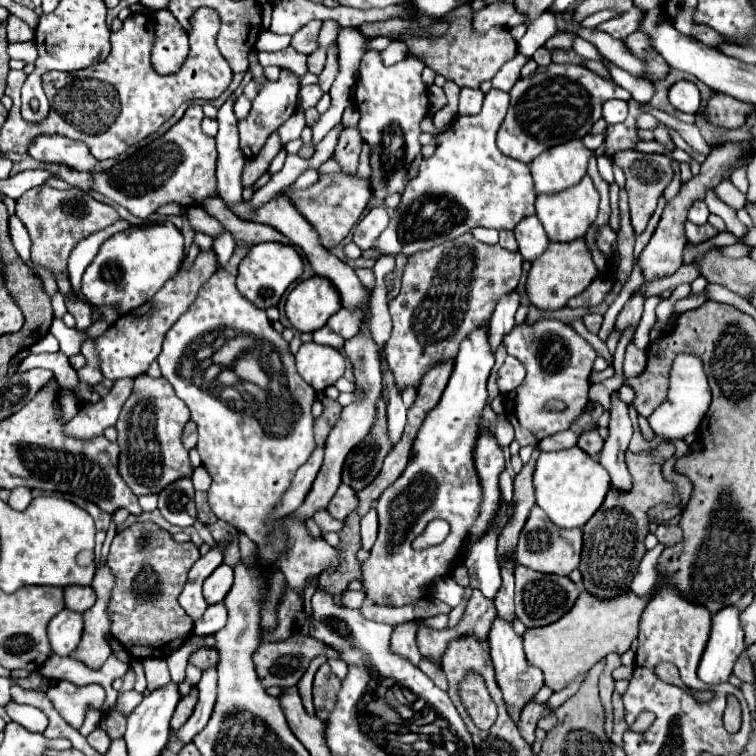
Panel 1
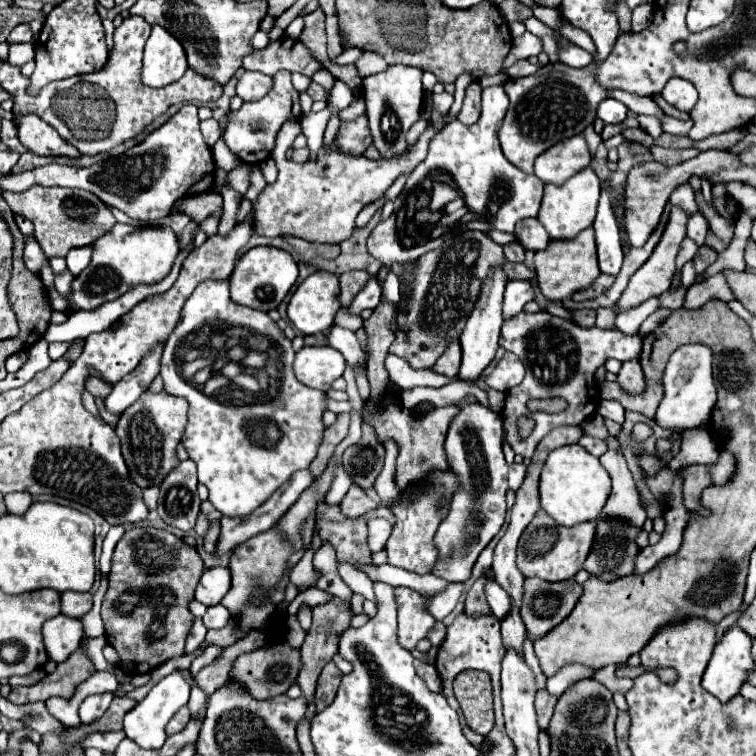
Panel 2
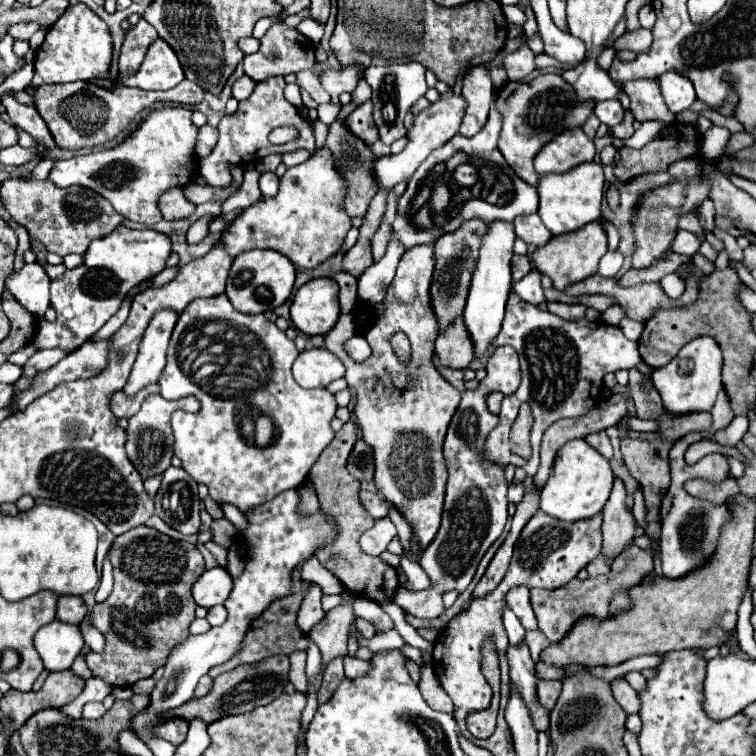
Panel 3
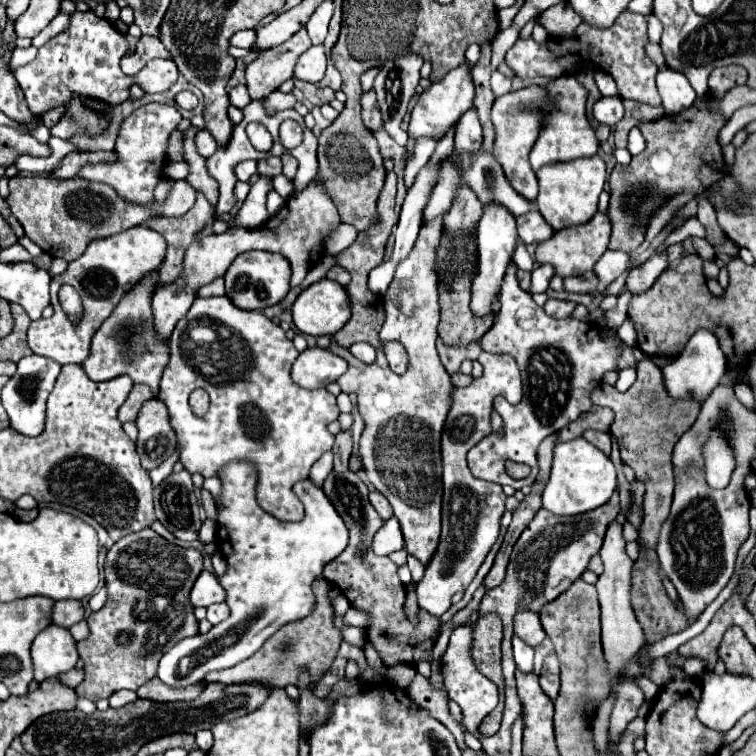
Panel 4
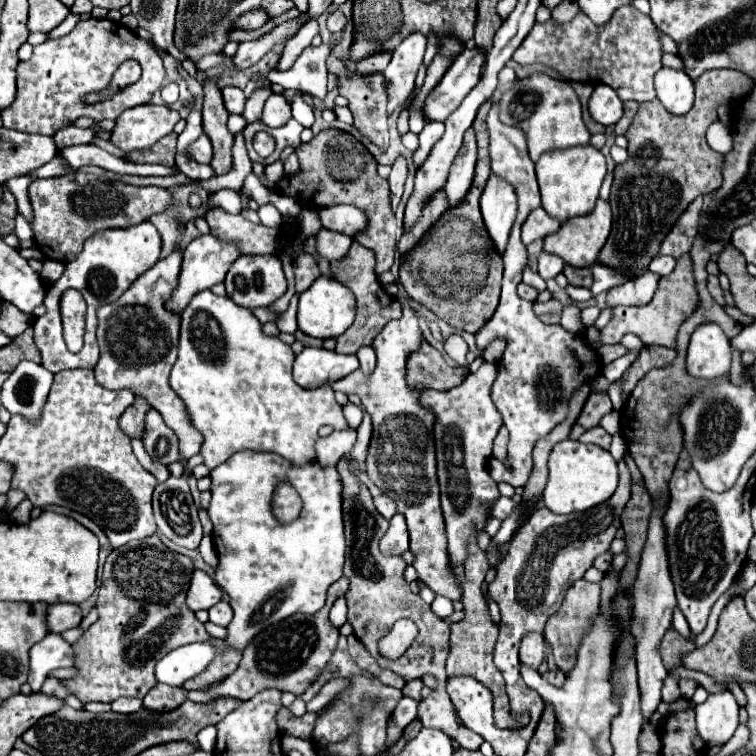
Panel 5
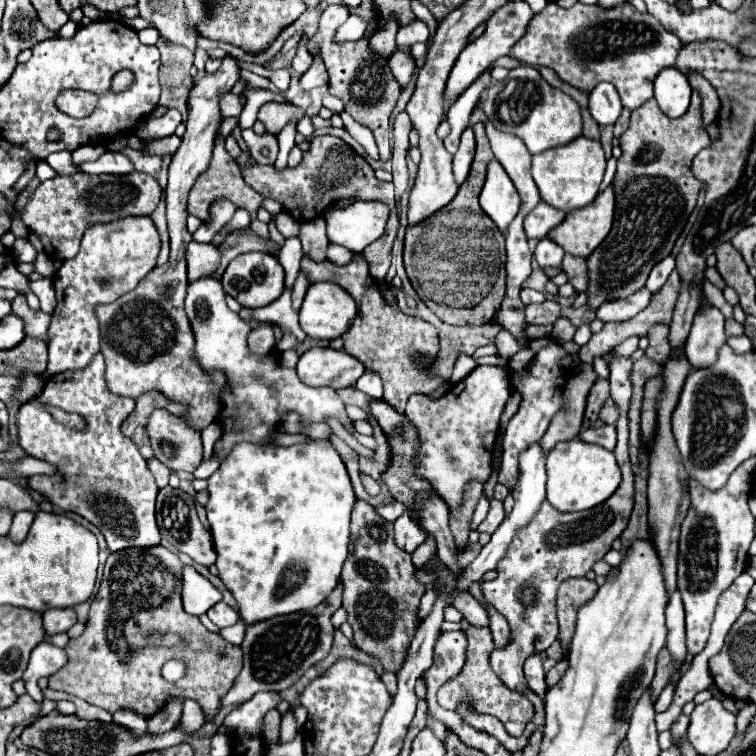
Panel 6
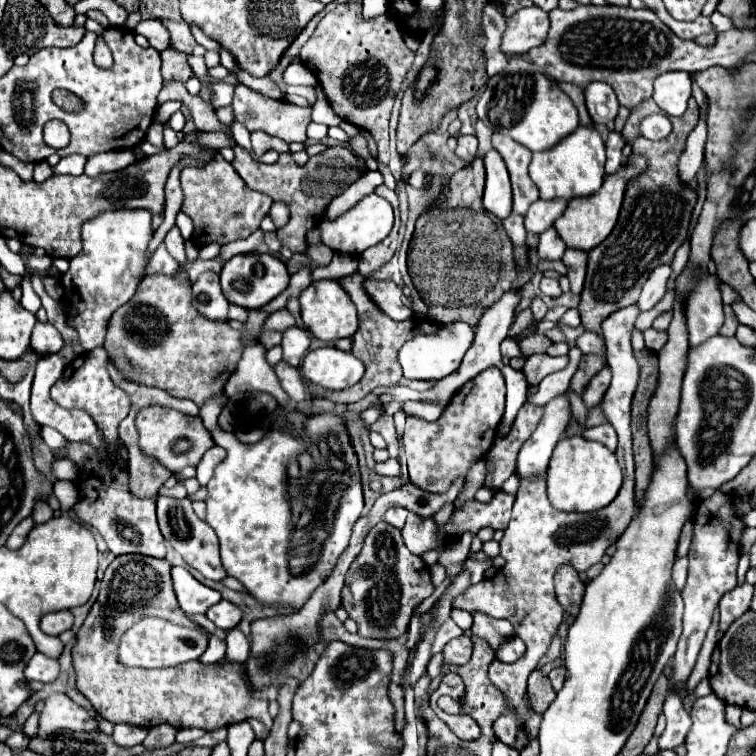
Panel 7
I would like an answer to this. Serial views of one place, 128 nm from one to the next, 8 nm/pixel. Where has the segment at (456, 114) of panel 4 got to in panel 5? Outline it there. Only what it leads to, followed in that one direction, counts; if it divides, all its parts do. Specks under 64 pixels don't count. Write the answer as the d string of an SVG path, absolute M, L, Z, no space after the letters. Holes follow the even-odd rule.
M464 48L460 56L452 62L440 84L426 98L424 112L430 120L444 122L464 100L464 96L480 80L480 72L486 60L486 52L480 48Z

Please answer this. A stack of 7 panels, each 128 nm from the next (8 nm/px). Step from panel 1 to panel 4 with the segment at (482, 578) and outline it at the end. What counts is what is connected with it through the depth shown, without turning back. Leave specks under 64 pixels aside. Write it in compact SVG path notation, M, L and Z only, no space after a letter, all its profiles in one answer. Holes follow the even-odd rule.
M518 636L512 638L512 646L514 646L514 658L516 658L518 670L524 674L530 674L534 670L534 650L526 646Z

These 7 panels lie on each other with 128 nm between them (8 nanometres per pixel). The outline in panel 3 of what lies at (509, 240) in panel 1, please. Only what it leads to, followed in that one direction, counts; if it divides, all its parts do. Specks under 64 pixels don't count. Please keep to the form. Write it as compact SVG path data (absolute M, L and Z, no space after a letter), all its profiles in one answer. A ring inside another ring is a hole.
M514 256L512 258L512 282L524 278L530 270L532 270L532 264L530 264L528 256Z

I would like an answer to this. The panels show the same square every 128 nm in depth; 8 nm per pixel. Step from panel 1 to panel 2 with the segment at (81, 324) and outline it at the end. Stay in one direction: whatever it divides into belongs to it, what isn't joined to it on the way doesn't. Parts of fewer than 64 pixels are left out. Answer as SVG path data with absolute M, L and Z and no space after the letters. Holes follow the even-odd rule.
M64 270L62 274L56 274L56 278L54 278L54 286L56 286L56 290L58 292L68 292L70 290L70 280L74 280L74 276L70 274L70 270Z

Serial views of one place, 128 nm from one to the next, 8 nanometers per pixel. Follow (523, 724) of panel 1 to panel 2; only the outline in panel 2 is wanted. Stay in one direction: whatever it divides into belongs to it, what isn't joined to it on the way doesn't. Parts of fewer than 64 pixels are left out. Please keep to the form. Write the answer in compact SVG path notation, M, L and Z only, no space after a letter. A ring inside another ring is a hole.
M538 690L536 692L536 714L538 714L538 724L542 730L548 728L548 722L552 718L554 706L556 706L556 696L552 696L548 690Z

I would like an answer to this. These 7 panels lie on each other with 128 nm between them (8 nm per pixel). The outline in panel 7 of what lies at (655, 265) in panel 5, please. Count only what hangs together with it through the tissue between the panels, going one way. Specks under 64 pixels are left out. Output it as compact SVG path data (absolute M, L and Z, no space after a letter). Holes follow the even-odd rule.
M658 266L658 268L650 274L650 278L648 278L648 282L644 284L642 294L640 294L638 302L636 302L636 306L640 308L640 312L646 312L646 310L654 308L654 306L662 300L664 292L666 292L666 280L668 280L670 274L672 274L672 268L670 268L670 266Z

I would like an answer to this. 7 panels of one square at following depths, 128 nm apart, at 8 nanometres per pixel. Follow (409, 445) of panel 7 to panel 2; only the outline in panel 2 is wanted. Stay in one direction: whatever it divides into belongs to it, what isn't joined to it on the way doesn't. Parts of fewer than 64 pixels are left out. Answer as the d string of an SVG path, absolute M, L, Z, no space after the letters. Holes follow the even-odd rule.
M506 352L498 360L492 374L486 376L486 384L488 384L488 388L508 392L510 388L518 386L522 382L522 378L524 378L524 364L512 352ZM480 403L466 404L450 424L446 436L446 458L452 472L456 472L460 490L452 496L452 508L436 532L440 560L436 560L436 568L432 568L432 574L442 576L446 582L466 582L480 552L504 524L508 464L502 452L502 437L502 418ZM396 588L394 596L398 604L398 642L406 650L414 650L418 640L422 640L436 622L426 610L430 596L410 588Z

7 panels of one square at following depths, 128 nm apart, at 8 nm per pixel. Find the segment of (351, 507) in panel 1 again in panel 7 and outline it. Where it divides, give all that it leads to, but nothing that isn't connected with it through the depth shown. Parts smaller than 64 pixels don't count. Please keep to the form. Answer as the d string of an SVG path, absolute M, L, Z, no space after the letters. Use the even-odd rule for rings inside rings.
M390 508L384 516L384 520L388 524L392 524L394 528L404 528L404 522L406 522L406 516L408 516L408 510L406 508Z

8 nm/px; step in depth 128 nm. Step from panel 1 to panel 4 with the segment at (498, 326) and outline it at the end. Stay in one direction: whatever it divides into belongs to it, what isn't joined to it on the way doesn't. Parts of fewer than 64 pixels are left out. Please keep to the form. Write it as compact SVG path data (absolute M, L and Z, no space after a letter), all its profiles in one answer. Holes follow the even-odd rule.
M548 264L538 266L538 268L532 272L532 294L534 294L534 292L546 292L552 276L554 276L554 268L552 268L552 266L548 266Z

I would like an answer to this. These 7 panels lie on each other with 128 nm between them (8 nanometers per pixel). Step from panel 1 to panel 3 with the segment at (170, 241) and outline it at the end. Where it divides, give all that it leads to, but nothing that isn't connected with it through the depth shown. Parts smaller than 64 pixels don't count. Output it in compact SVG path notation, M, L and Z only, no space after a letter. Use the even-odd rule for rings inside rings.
M126 226L116 228L112 234L94 240L84 254L82 270L80 266L64 272L50 284L52 308L56 310L54 322L38 322L32 344L38 350L60 348L66 354L80 348L90 340L110 316L114 316L126 298L128 290L148 276L164 270L164 264L170 256L170 238L156 230L130 230Z

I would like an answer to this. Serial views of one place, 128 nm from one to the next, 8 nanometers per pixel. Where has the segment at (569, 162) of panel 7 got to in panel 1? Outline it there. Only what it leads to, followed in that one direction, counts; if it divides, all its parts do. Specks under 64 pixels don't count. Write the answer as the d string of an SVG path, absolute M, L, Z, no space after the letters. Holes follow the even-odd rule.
M584 176L584 180L580 180L580 184L566 188L566 192L538 196L536 198L536 216L540 218L550 242L572 242L576 238L582 238L586 234L586 230L594 224L596 214L598 214L598 202L600 202L600 196L592 184L592 178Z

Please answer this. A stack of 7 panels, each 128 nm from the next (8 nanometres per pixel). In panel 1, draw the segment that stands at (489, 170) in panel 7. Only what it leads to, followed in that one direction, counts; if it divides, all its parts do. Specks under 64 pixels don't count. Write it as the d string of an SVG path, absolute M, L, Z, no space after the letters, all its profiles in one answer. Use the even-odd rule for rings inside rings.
M488 324L470 332L454 360L454 372L438 402L424 420L414 442L416 456L408 462L404 474L380 496L376 512L380 516L380 532L370 558L362 562L366 598L382 604L388 596L394 606L414 604L426 596L426 588L442 576L448 576L456 556L462 552L468 528L478 518L482 488L474 468L474 444L480 430L480 416L486 404L486 380L494 366L494 354L488 344ZM442 518L452 524L450 536L438 544L414 550L412 542L424 532L428 522Z

